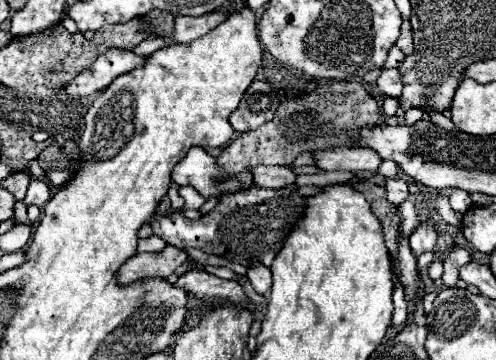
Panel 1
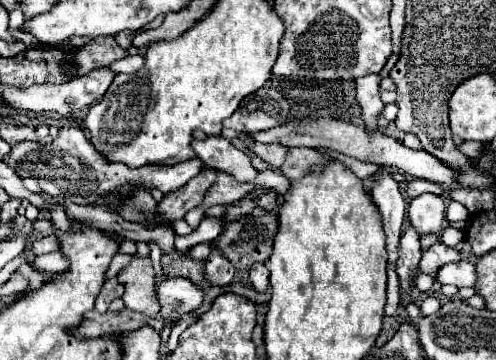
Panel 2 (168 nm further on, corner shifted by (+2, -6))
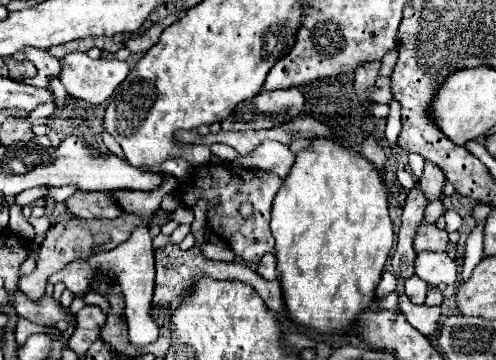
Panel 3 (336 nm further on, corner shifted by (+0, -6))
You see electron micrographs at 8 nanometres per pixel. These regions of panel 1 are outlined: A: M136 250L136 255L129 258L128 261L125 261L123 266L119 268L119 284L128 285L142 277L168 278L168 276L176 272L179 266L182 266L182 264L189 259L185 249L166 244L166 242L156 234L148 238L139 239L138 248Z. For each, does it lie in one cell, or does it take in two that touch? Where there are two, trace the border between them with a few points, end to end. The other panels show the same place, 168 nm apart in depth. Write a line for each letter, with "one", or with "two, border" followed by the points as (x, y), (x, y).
A: two, border (166, 244), (160, 251), (136, 253)

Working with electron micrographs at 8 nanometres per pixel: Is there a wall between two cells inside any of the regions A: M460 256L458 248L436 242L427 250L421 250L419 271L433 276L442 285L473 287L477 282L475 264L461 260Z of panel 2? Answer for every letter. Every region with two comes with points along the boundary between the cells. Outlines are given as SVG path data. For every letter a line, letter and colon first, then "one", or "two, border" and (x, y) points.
A: two, border (460, 260), (442, 264), (434, 272), (433, 276)

